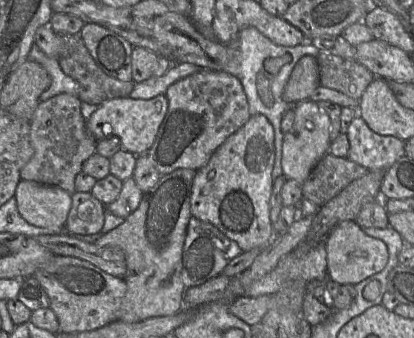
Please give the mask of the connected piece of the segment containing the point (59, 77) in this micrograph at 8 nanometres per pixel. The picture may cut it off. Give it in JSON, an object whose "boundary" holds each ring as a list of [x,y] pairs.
{"boundary":[[[36,44],[32,46],[29,58],[43,66],[51,78],[51,84],[40,95],[40,101],[45,101],[61,93],[78,95],[79,84],[62,71],[58,59],[47,56]]]}

